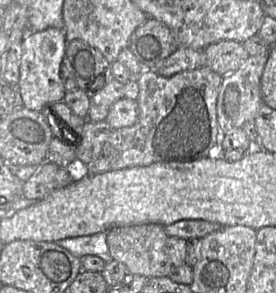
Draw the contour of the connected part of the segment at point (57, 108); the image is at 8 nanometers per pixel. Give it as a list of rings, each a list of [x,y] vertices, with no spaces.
[[[64,102],[47,104],[40,112],[44,115],[54,138],[72,146],[80,143],[82,129],[88,118],[74,114]]]

